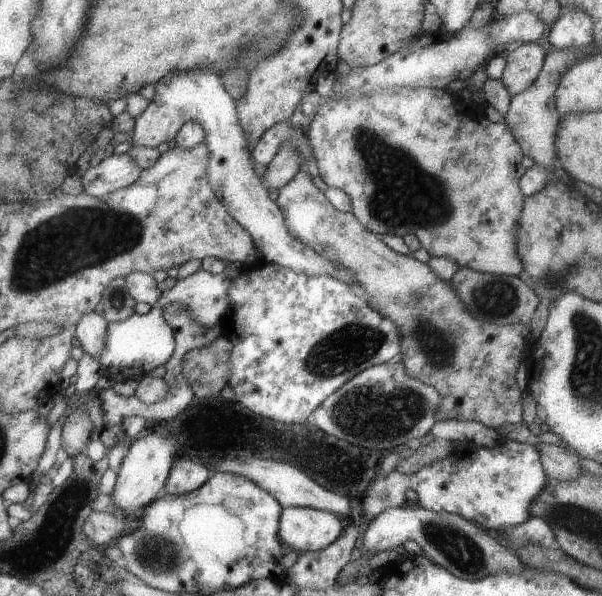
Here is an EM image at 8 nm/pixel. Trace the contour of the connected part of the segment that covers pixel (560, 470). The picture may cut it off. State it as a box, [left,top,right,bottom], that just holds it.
[538,444,584,480]

